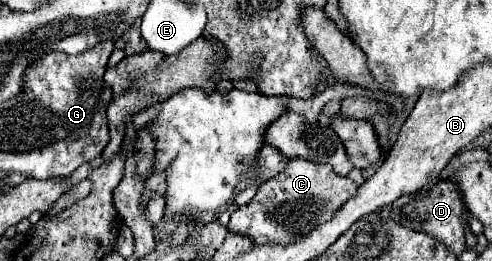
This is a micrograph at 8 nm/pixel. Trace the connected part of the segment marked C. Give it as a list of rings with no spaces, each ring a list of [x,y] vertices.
[[[290,159],[282,173],[258,187],[248,205],[238,207],[238,211],[230,217],[228,231],[250,237],[254,245],[286,245],[308,235],[314,227],[330,221],[338,207],[356,195],[356,189],[358,185],[352,179],[338,175],[330,165],[312,163],[306,159]]]

